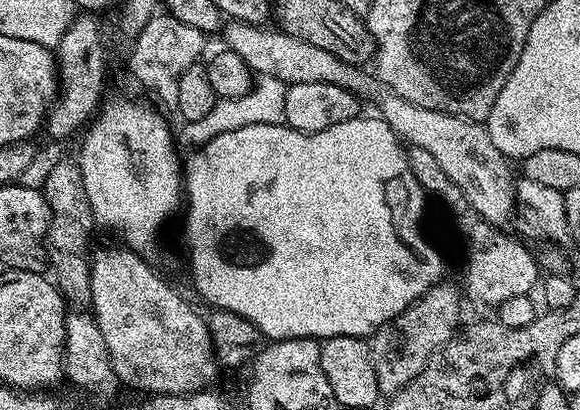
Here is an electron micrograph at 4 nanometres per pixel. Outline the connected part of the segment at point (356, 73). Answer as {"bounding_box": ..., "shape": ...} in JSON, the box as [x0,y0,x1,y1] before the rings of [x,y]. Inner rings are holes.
{"bounding_box":[224,20,515,227],"shape":[[[230,20],[224,26],[224,48],[237,53],[243,63],[252,69],[254,74],[263,77],[274,77],[285,82],[286,86],[295,83],[335,83],[347,91],[356,93],[358,98],[374,101],[376,112],[395,131],[402,142],[412,147],[423,147],[438,161],[439,167],[451,178],[451,183],[463,191],[466,206],[474,209],[480,220],[498,227],[508,226],[515,213],[515,179],[509,175],[510,162],[491,143],[488,128],[480,121],[469,121],[465,117],[456,117],[443,111],[431,111],[403,99],[391,87],[381,82],[368,68],[352,65],[323,47],[315,47],[290,33],[252,25],[245,21]]]}

